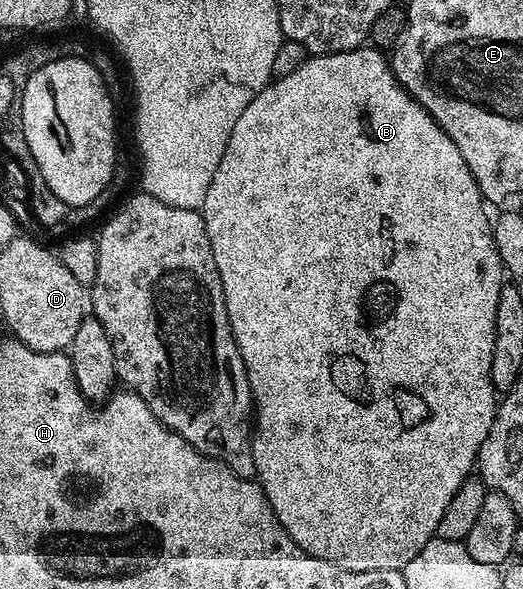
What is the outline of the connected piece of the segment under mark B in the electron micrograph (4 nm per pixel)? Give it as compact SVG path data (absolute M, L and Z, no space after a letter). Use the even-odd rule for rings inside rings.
M360 46L348 52L338 52L328 56L311 54L302 66L293 70L293 74L272 79L271 83L265 86L265 90L261 90L261 94L257 94L257 98L253 98L253 102L245 106L241 118L237 118L237 126L233 126L233 134L229 134L229 146L225 146L225 154L221 154L221 166L217 166L217 174L213 174L213 182L209 182L209 194L205 194L201 211L205 230L209 234L209 246L213 250L213 262L217 262L217 274L221 278L221 290L225 298L229 326L233 330L233 338L241 350L241 358L247 367L253 401L251 449L255 476L259 487L267 495L273 514L298 548L333 566L341 566L341 570L350 572L402 570L409 562L413 562L413 558L417 558L417 554L421 554L421 550L430 540L436 539L441 514L445 514L445 506L449 506L453 494L457 494L459 487L472 475L479 458L479 451L493 426L497 411L497 393L491 381L491 371L497 326L497 298L505 283L505 265L495 245L492 217L487 217L488 205L465 158L461 158L461 150L457 150L453 138L449 138L449 134L441 130L438 122L403 89L391 68L390 59L380 49L374 46Z

